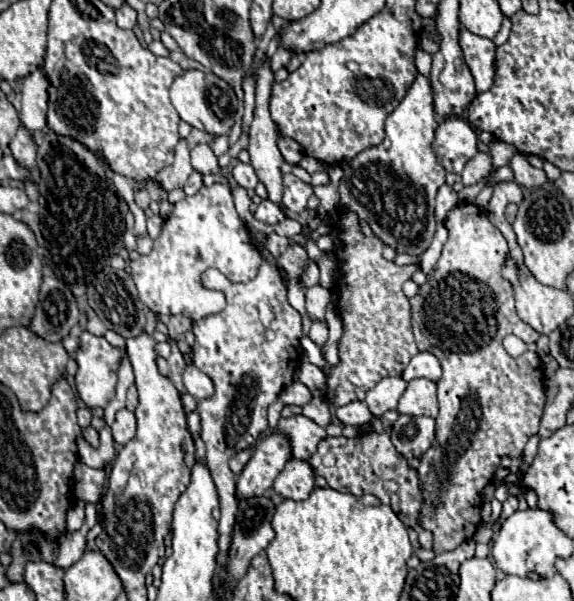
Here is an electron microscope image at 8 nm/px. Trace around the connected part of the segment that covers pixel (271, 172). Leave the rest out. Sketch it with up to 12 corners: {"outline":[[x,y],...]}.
{"outline":[[257,70],[247,152],[267,198],[281,206],[283,156],[269,116],[273,72]]}

